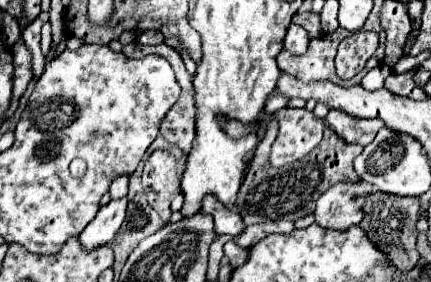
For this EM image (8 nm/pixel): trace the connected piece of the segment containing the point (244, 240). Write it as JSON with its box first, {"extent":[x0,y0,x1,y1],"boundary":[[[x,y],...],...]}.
{"extent":[228,219,294,249],"boundary":[[[276,219],[276,221],[266,221],[266,223],[256,223],[256,225],[248,225],[242,233],[238,235],[228,235],[228,241],[234,241],[236,245],[248,249],[250,245],[254,245],[258,239],[272,235],[272,233],[290,233],[294,229],[294,223],[284,221],[284,219]]]}

